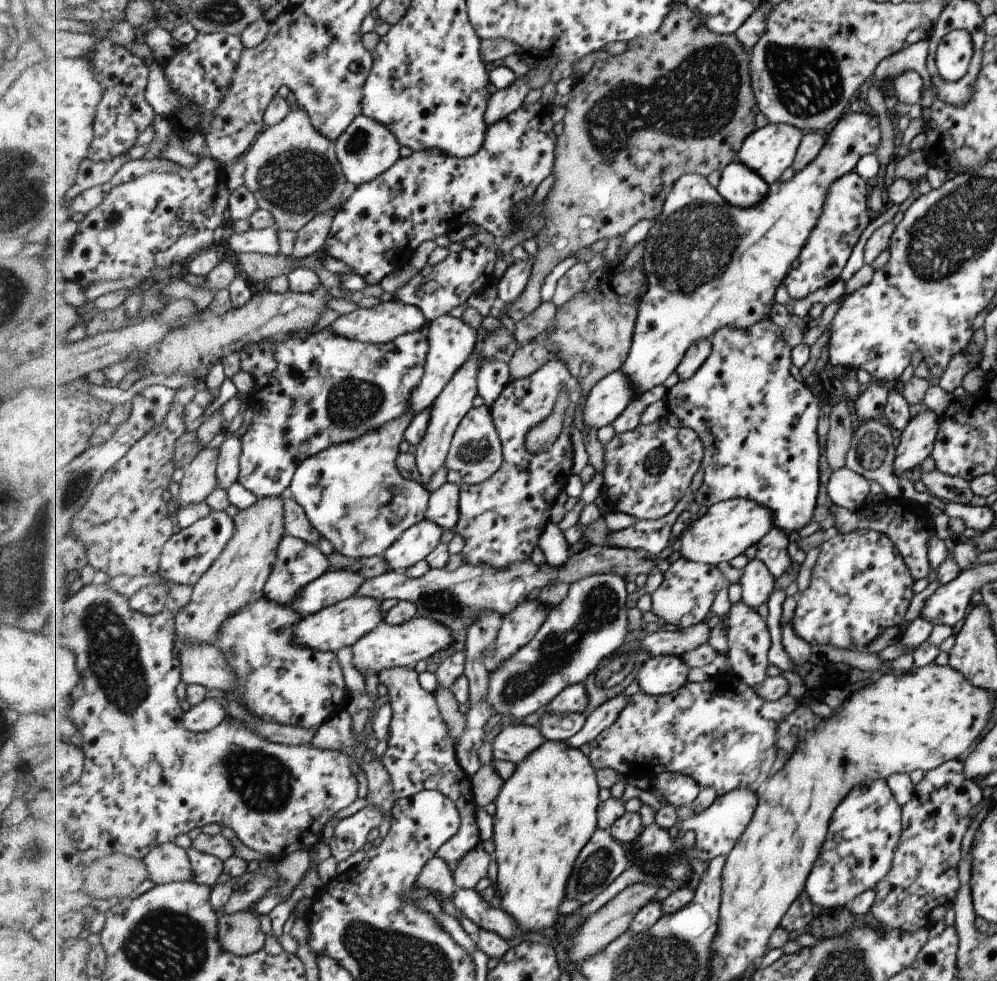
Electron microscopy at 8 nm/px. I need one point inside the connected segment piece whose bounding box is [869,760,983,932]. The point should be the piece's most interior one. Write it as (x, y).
(919, 888)

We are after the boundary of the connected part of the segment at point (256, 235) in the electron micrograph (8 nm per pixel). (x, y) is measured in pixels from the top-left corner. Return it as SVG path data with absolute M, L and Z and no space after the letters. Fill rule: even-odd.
M278 227L267 230L251 228L247 232L233 232L227 241L236 254L261 253L275 256L281 252L278 231Z

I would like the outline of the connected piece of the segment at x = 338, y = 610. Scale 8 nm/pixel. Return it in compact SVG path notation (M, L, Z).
M355 595L336 605L324 608L320 613L305 617L293 630L295 642L321 652L337 652L343 646L352 647L369 632L373 632L381 622L385 622L387 613L388 611L381 612L381 600Z

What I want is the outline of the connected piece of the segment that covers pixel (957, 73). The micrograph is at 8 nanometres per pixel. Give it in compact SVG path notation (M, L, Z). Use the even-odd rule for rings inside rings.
M966 30L948 32L937 45L935 64L938 76L945 81L961 78L972 55L969 33Z

